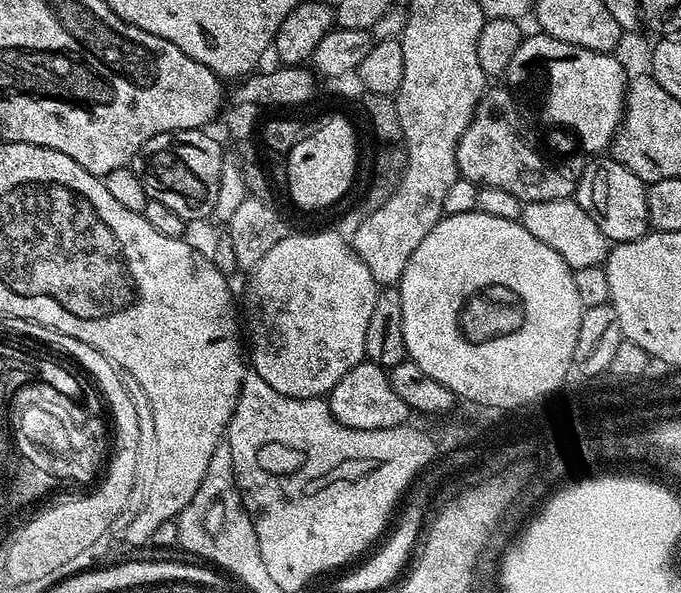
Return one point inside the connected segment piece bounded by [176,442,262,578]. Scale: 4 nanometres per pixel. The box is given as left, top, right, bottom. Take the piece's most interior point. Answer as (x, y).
(214, 525)

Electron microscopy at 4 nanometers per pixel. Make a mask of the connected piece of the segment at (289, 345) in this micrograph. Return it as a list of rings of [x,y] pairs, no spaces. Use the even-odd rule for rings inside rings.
[[[339,231],[333,232],[300,232],[284,236],[278,246],[270,249],[270,254],[258,262],[256,268],[251,269],[252,281],[248,284],[248,320],[252,323],[252,352],[250,348],[250,364],[261,378],[278,394],[289,396],[290,398],[324,398],[332,391],[334,386],[349,372],[354,366],[358,366],[365,359],[364,347],[366,346],[366,326],[370,322],[370,313],[374,311],[374,302],[378,285],[376,279],[370,274],[366,262],[354,249],[351,243]]]

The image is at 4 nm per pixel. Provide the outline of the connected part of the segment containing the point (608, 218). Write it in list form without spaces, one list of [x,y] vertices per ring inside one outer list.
[[[600,154],[584,168],[584,173],[579,173],[576,181],[576,195],[574,199],[580,203],[582,210],[598,222],[598,230],[606,234],[609,242],[625,244],[648,235],[648,207],[646,198],[648,189],[638,178],[638,174],[630,174],[626,166],[622,166],[611,155]]]

